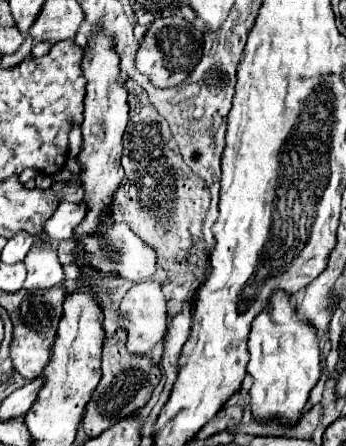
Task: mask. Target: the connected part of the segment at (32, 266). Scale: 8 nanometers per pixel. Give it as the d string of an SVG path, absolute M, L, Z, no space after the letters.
M39 240L33 242L31 250L23 260L27 268L27 280L23 288L53 288L55 284L63 282L63 268L57 260L57 252L51 244L41 244Z

